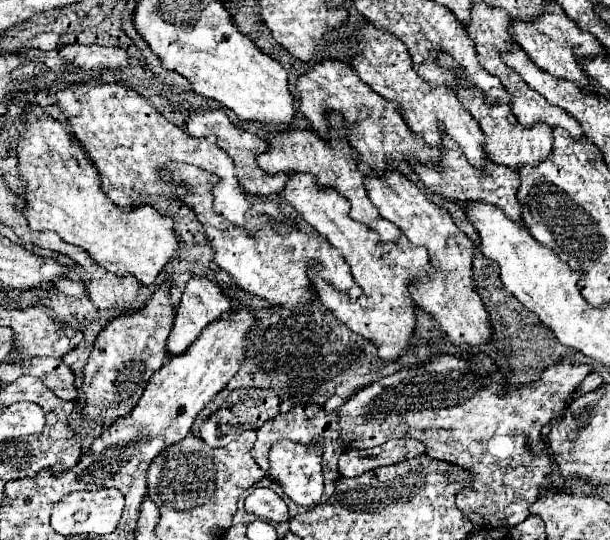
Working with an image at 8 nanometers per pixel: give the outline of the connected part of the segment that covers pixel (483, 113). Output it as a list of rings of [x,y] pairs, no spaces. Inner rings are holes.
[[[456,91],[458,99],[462,99],[462,105],[466,107],[466,111],[470,111],[470,115],[478,121],[478,125],[482,127],[484,135],[486,135],[486,153],[490,159],[494,159],[494,163],[506,165],[510,169],[518,169],[524,165],[532,165],[536,167],[538,163],[546,161],[552,155],[552,143],[554,143],[554,135],[552,129],[536,123],[534,127],[526,129],[518,123],[518,119],[514,117],[509,105],[504,103],[495,103],[488,105],[482,103],[482,99],[478,99],[478,95],[474,95],[474,91]]]

